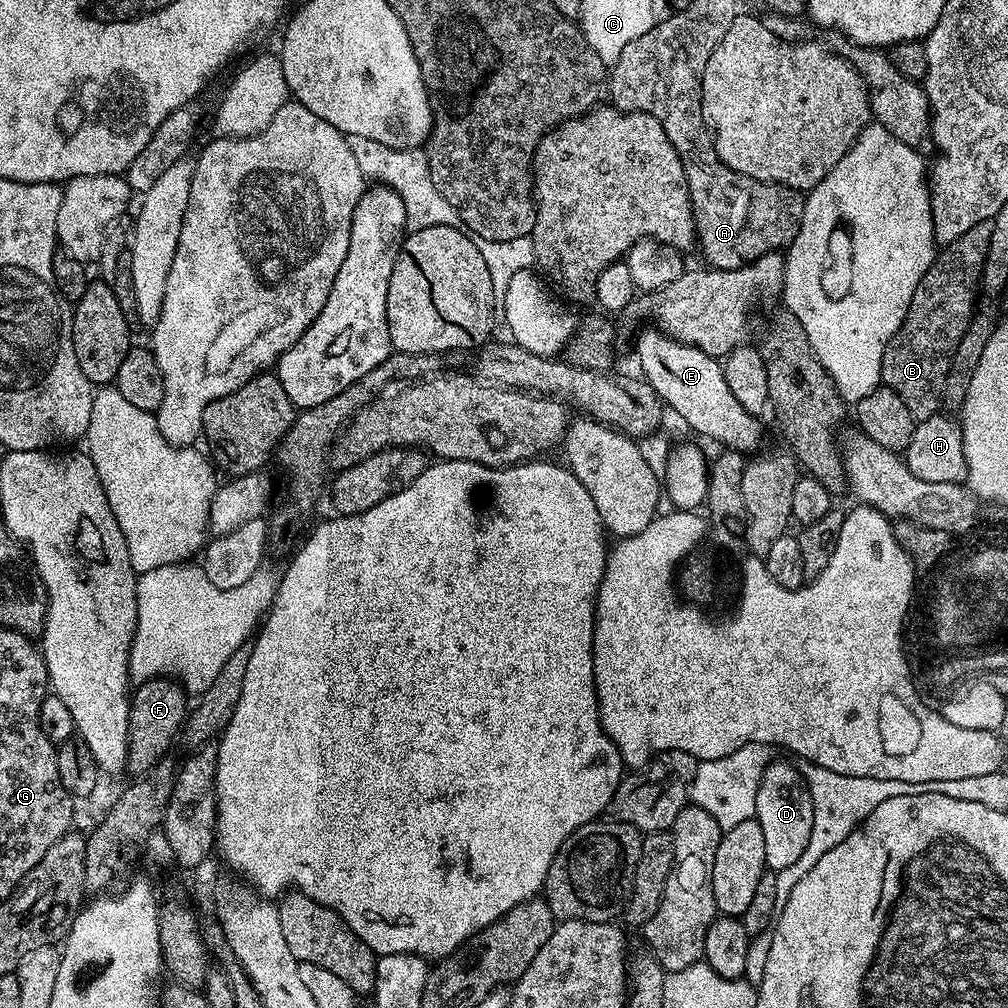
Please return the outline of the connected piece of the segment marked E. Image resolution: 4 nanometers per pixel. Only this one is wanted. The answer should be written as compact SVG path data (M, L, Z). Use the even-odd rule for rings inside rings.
M659 330L651 331L637 340L636 356L644 371L641 372L643 379L648 381L661 401L676 410L687 427L691 430L693 428L698 435L717 440L725 449L736 449L743 454L755 453L755 448L764 440L764 428L757 417L742 410L730 386L726 386L723 363L692 344L674 340Z

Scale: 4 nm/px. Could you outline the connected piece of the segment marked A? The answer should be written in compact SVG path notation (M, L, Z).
M718 161L718 166L710 170L694 168L692 172L684 173L688 183L692 213L696 219L698 248L704 251L704 256L712 268L738 268L751 263L759 256L771 252L779 253L787 249L798 234L804 213L805 197L795 188L787 188L784 184L767 184L746 174L738 174L722 161Z

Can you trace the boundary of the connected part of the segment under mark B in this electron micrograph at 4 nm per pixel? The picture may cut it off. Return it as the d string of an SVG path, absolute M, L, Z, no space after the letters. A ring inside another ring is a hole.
M991 220L978 222L978 226L970 226L962 238L937 255L936 263L926 270L922 282L918 282L918 290L914 290L914 298L910 298L910 310L902 326L882 354L880 383L906 402L913 421L925 420L941 411L946 374L950 374L954 350L958 350L958 342L962 342L962 334L966 334L976 311L976 292L978 296L981 291L980 275L991 233Z

